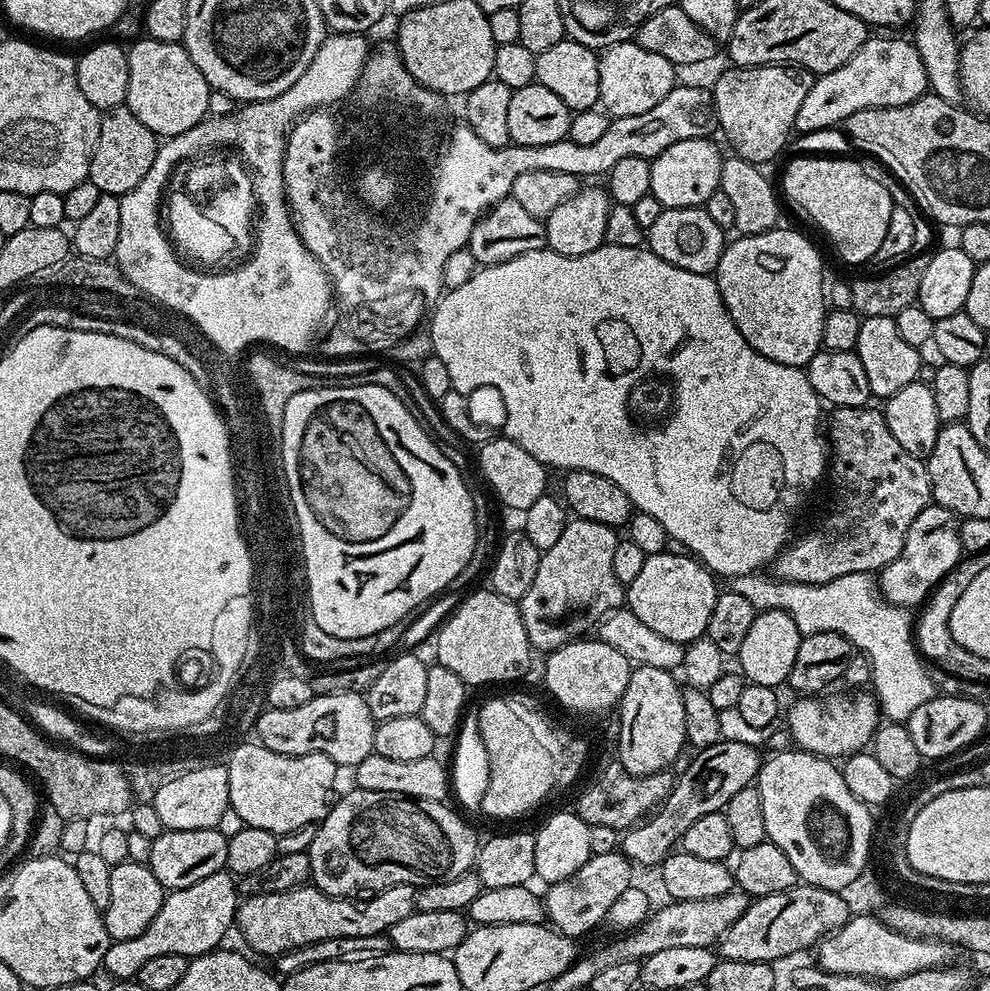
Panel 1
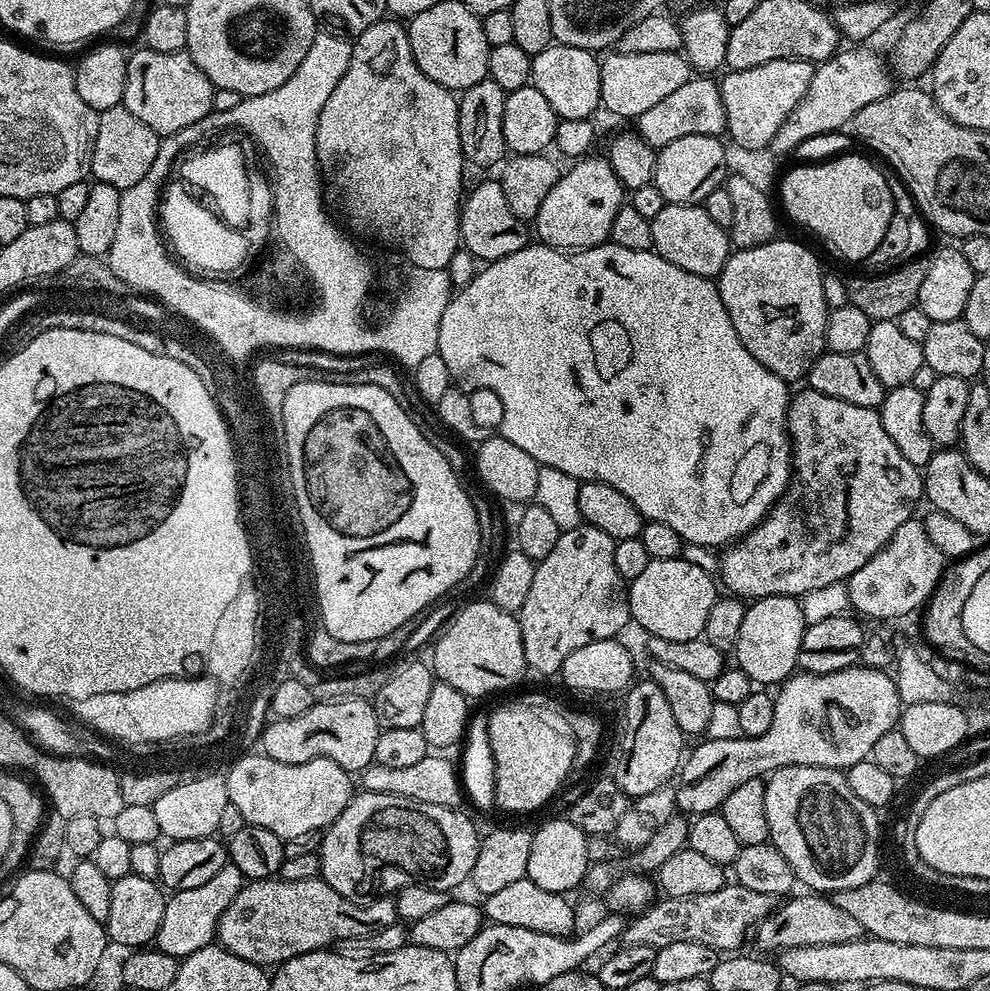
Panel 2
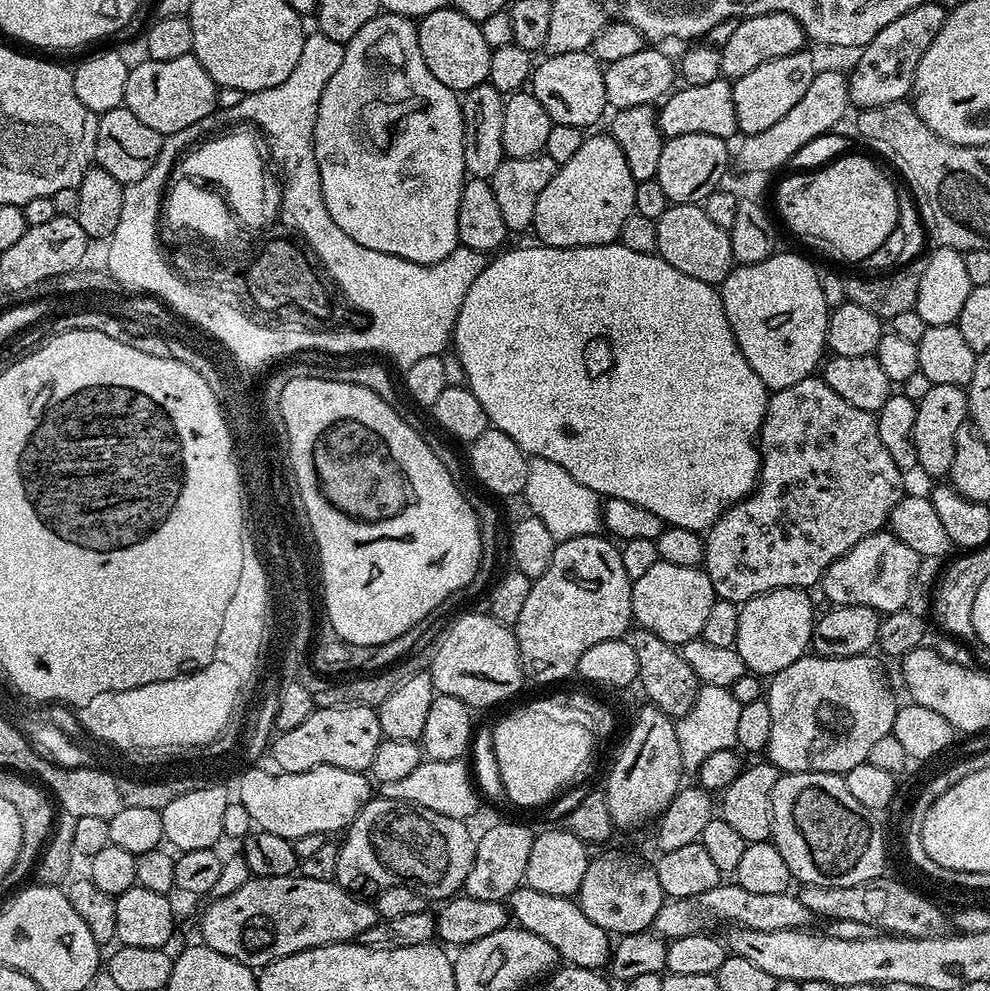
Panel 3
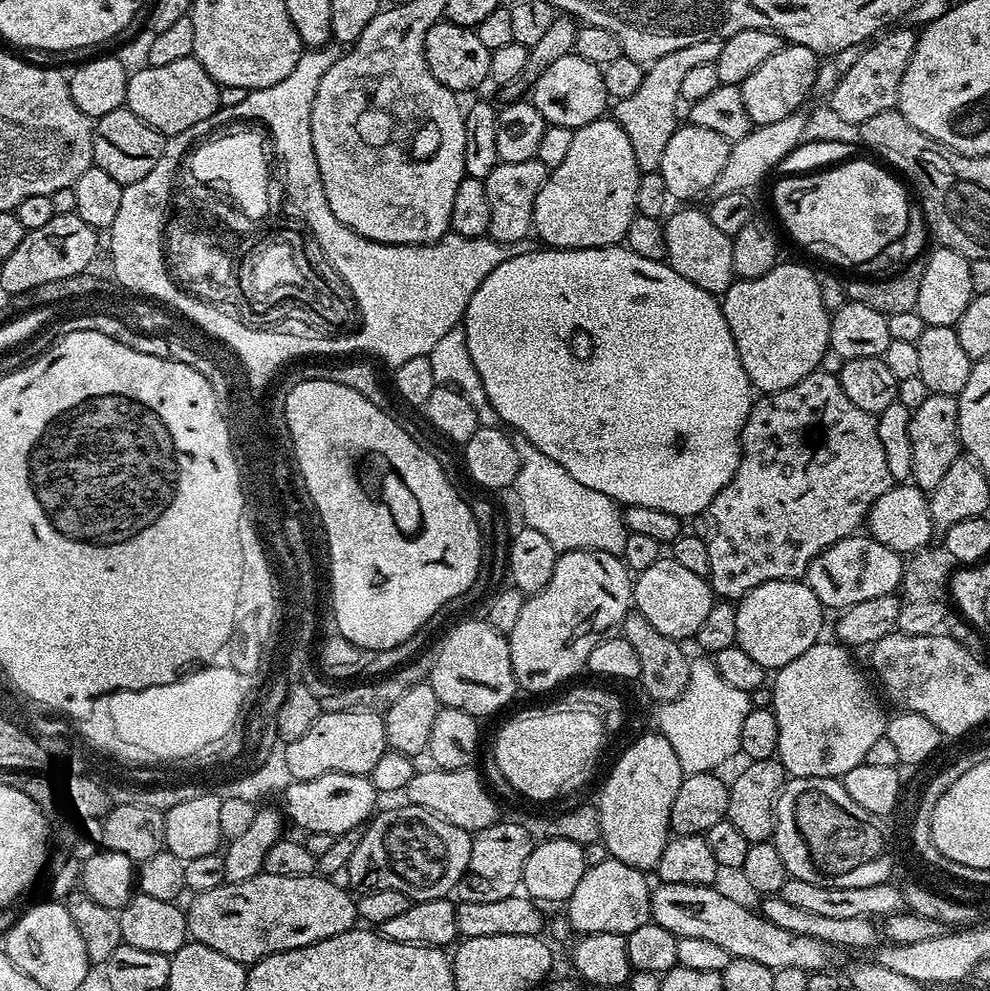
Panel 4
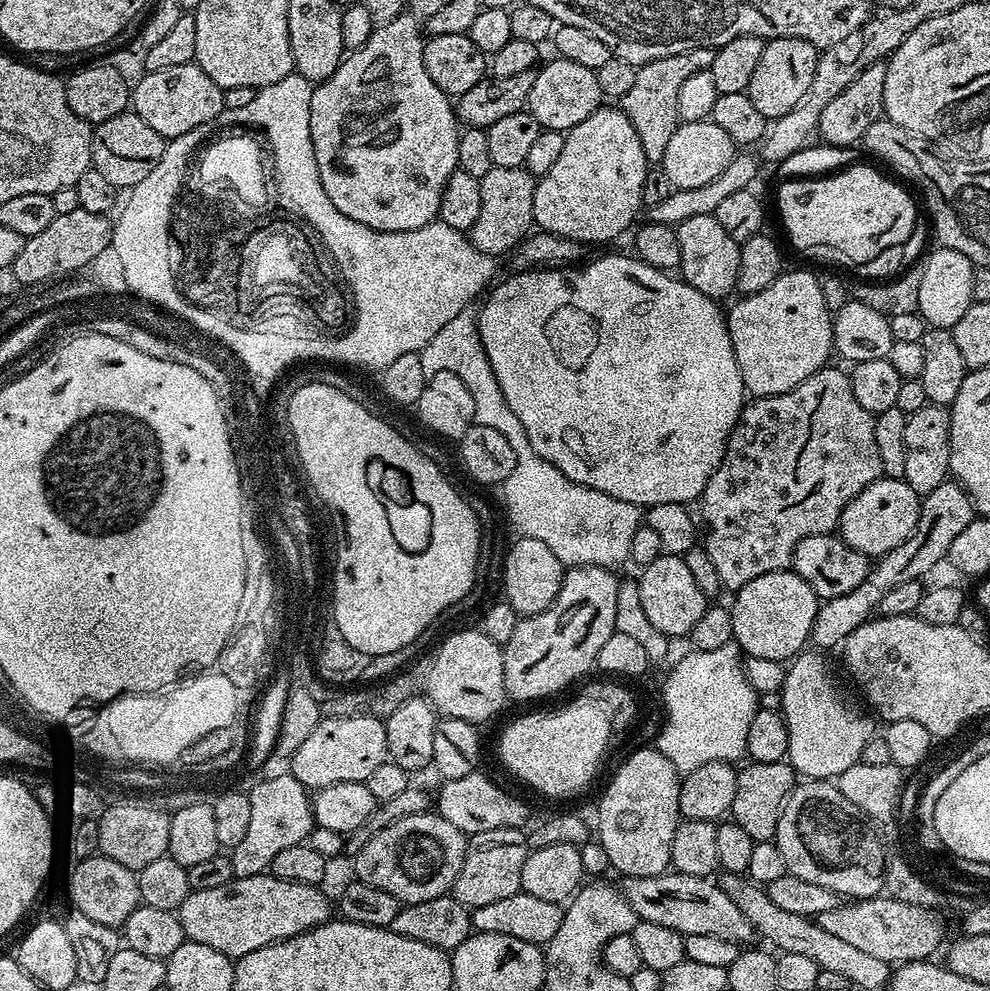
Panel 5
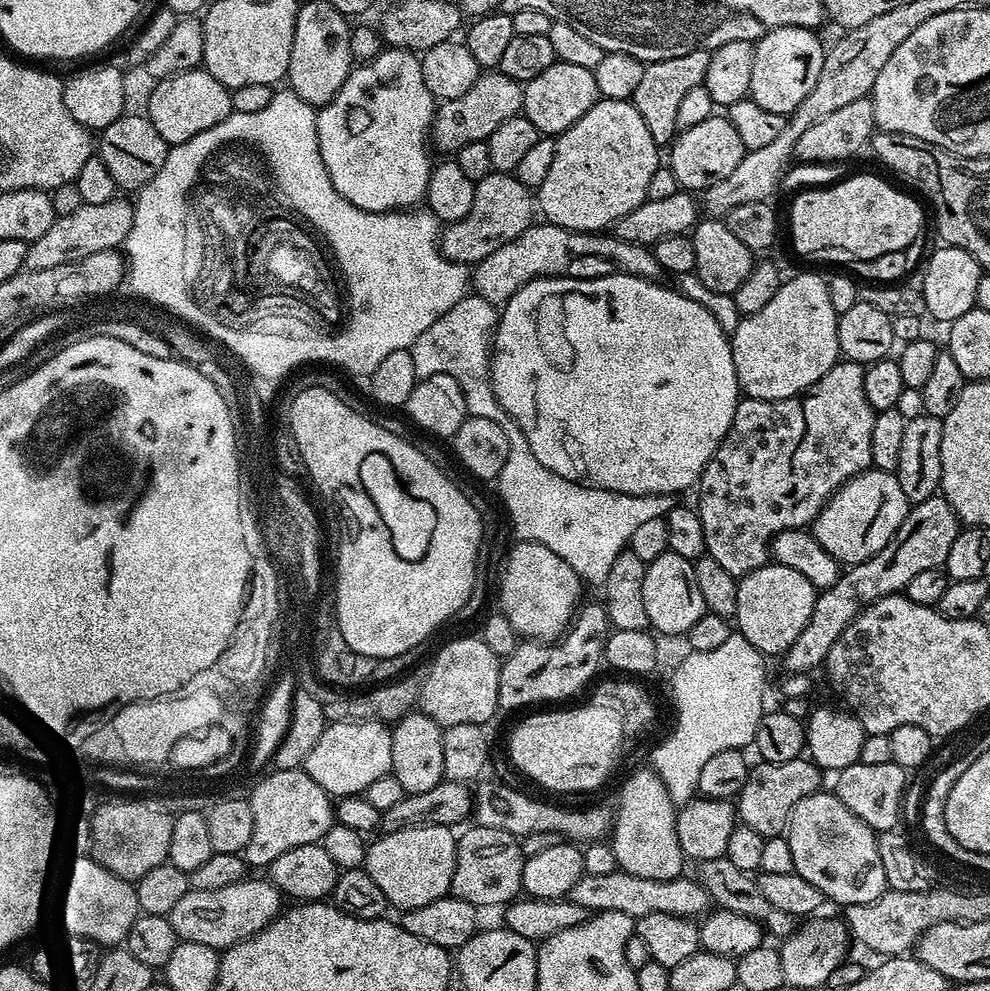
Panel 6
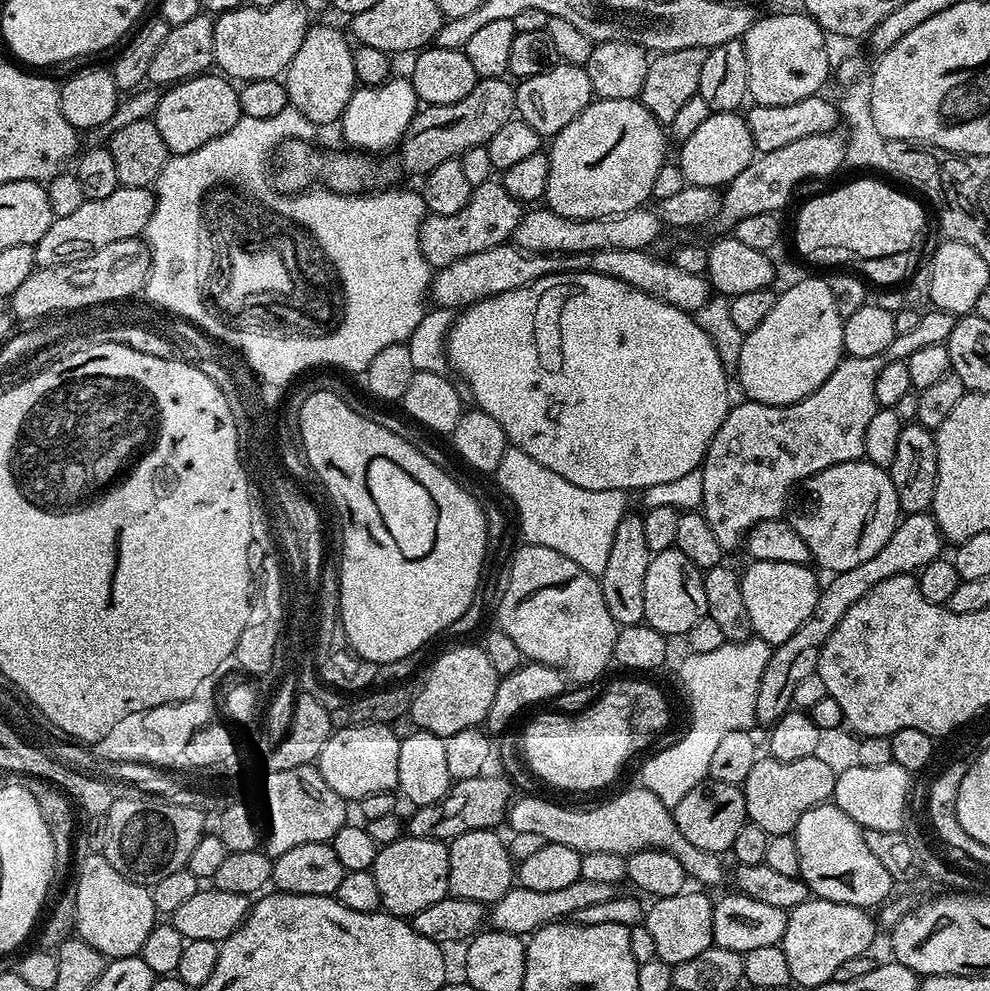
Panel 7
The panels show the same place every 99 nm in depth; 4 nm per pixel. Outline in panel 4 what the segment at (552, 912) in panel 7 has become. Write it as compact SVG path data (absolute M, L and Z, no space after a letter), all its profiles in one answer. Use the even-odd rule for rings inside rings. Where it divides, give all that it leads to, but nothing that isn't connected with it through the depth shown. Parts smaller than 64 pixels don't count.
M661 884L652 888L652 920L658 926L666 926L677 938L706 938L722 946L730 955L762 962L772 969L797 968L809 974L822 972L829 967L833 949L818 938L806 934L794 934L774 926L759 911L751 912L732 896L719 892L719 887L706 884Z

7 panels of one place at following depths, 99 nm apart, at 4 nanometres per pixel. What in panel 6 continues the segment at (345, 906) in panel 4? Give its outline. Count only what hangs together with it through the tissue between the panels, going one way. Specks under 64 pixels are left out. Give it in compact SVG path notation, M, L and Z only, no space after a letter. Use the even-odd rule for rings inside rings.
M245 878L222 890L198 890L192 888L182 894L181 900L170 910L168 920L174 926L177 937L183 942L198 942L198 946L210 946L227 950L244 940L249 940L280 915L282 893L272 885L271 880Z

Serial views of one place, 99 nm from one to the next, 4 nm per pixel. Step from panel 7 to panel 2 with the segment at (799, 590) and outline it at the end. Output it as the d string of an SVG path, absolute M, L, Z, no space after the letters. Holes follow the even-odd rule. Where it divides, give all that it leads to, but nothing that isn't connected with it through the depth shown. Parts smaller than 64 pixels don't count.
M762 596L753 599L745 607L742 630L738 630L738 642L734 649L735 667L750 674L753 685L779 686L797 671L800 647L806 621L800 601L794 596Z

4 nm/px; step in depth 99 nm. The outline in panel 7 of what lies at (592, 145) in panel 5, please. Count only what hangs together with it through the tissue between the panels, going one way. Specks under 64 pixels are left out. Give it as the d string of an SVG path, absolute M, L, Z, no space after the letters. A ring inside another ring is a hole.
M593 99L570 126L551 137L546 207L567 220L589 220L647 205L654 190L654 177L666 163L667 143L665 125L659 124L639 99Z

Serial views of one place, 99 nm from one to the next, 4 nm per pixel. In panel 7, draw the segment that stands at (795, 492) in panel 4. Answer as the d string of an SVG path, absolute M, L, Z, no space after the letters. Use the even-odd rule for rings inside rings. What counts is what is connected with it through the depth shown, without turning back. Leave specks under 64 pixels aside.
M925 311L918 326L906 330L906 334L896 334L886 355L841 359L834 374L830 374L814 394L793 404L759 404L749 399L745 399L744 404L733 403L722 426L718 426L718 434L714 434L699 469L702 511L706 522L710 522L710 530L714 530L714 538L718 538L718 546L726 550L739 544L741 547L755 524L781 519L789 507L788 491L799 480L806 482L830 466L861 459L866 426L870 426L870 418L874 418L878 410L874 398L878 370L889 360L907 361L908 356L914 354L914 350L922 350L922 346L947 344L956 321L957 317L949 312Z

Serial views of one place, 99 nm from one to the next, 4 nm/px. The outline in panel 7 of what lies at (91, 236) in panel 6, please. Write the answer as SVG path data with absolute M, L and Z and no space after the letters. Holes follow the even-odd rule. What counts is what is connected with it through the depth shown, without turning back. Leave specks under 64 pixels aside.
M121 186L106 198L84 199L78 210L73 210L71 214L65 216L55 217L50 230L46 230L46 234L42 234L42 238L35 244L37 268L81 260L94 254L94 250L102 250L102 246L110 246L110 242L137 239L148 225L155 204L156 197L151 187Z

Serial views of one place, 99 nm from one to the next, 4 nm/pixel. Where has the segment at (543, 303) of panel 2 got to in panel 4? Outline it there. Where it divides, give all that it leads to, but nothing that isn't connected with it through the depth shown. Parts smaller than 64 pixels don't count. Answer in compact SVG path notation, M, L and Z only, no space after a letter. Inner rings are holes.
M544 246L534 254L518 254L518 258L510 258L506 262L502 262L502 266L497 266L486 277L486 282L482 282L482 286L478 286L478 290L474 290L474 298L470 298L470 306L466 306L464 311L462 327L466 334L466 346L470 350L470 358L474 358L474 370L478 370L478 378L482 378L482 386L486 386L486 398L490 398L490 406L494 406L497 417L501 421L505 420L503 423L513 433L526 437L534 446L538 446L538 450L542 450L542 454L546 454L546 458L554 458L554 462L558 462L558 466L562 466L562 470L566 470L566 474L570 474L570 478L582 482L582 486L590 486L590 490L598 490L598 494L606 494L621 506L654 506L654 510L666 510L666 514L687 518L687 516L696 516L699 512L707 513L708 507L714 502L716 495L735 478L736 472L740 468L740 435L746 426L746 418L754 403L754 389L746 370L742 370L742 362L738 358L738 350L734 346L734 334L730 334L730 326L724 317L721 301L713 293L702 290L702 286L694 286L694 282L686 282L686 278L682 278L682 274L678 274L664 260L642 258L626 246L611 248L550 248Z

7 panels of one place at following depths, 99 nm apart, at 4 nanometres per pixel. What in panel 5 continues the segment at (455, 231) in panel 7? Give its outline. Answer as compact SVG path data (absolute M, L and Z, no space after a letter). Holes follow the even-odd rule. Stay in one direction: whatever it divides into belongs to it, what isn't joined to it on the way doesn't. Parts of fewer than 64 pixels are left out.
M491 168L480 179L482 190L482 214L478 214L478 222L474 222L470 239L472 244L482 250L482 254L490 254L497 258L507 257L516 245L533 231L534 190L537 177L523 168Z

